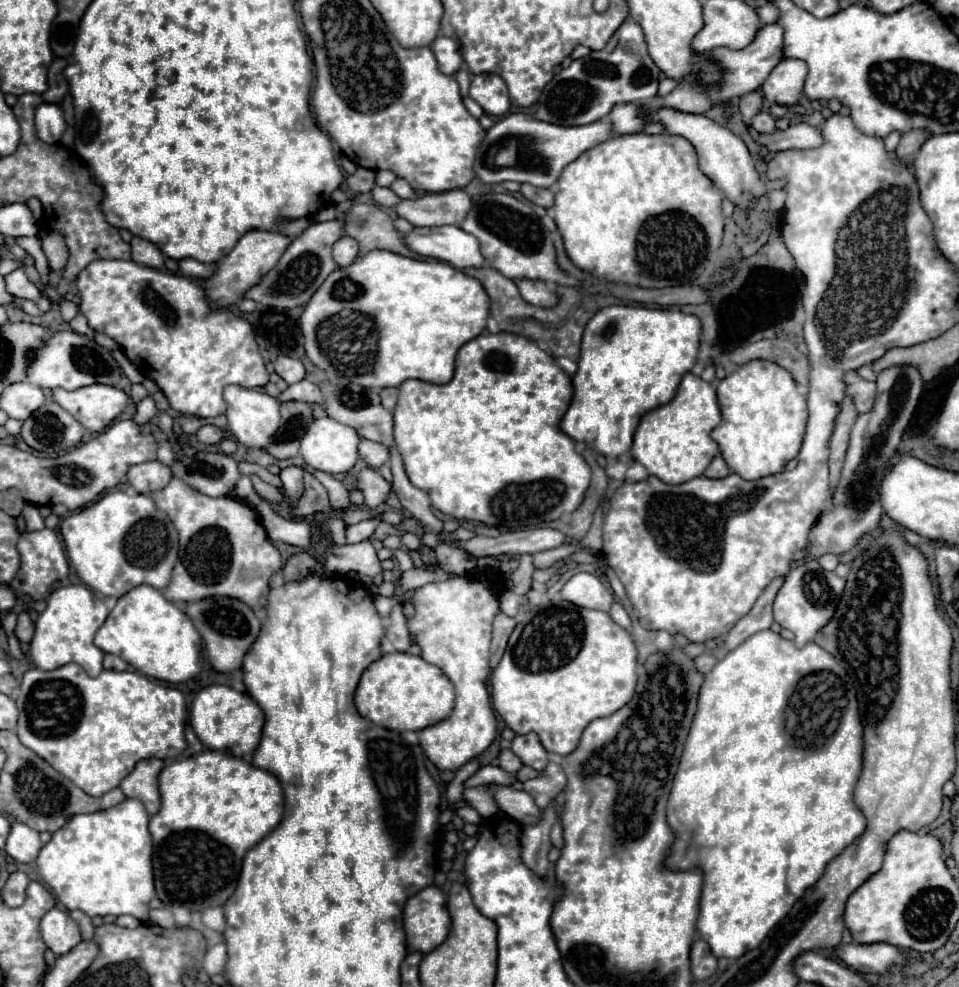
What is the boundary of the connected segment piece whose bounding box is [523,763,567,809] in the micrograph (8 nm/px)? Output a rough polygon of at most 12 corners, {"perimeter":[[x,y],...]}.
{"perimeter":[[549,763],[543,775],[525,781],[523,789],[539,809],[565,787],[563,767]]}

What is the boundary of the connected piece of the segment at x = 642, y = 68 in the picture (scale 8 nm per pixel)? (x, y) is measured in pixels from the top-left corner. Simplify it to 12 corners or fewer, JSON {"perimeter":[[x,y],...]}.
{"perimeter":[[627,19],[545,85],[535,119],[563,127],[657,95],[659,67]]}

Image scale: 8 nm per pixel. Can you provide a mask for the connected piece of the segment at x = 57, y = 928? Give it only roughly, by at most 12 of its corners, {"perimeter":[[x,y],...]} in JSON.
{"perimeter":[[53,907],[39,929],[55,955],[81,941],[79,925],[67,911]]}

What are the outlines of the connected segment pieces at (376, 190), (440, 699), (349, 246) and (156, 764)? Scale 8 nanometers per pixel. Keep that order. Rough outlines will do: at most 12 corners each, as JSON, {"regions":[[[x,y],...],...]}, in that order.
{"regions":[[[389,187],[371,189],[379,205],[395,207],[401,201]],[[409,653],[383,655],[357,685],[357,711],[391,731],[451,715],[453,685]],[[351,237],[337,239],[333,259],[339,267],[351,265],[359,245]],[[145,759],[121,781],[149,815],[159,811],[161,759]]]}

